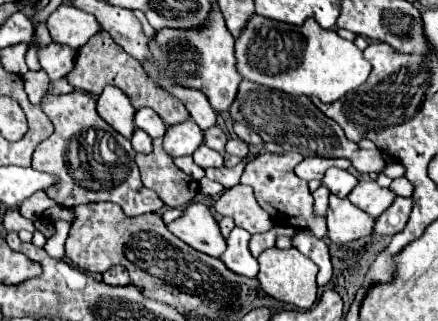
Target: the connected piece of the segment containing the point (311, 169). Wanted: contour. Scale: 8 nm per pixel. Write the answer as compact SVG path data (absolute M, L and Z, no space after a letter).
M312 156L312 158L304 158L294 168L294 172L296 172L298 178L310 182L310 180L322 180L324 172L328 168L332 168L332 166L346 170L350 166L350 160L346 160L346 158L320 158L320 156Z

